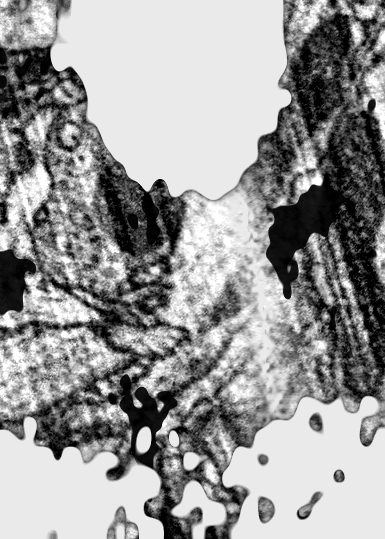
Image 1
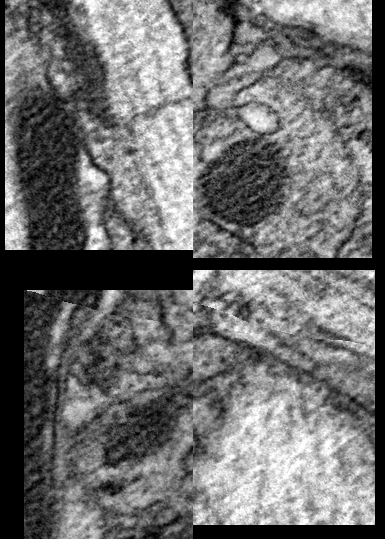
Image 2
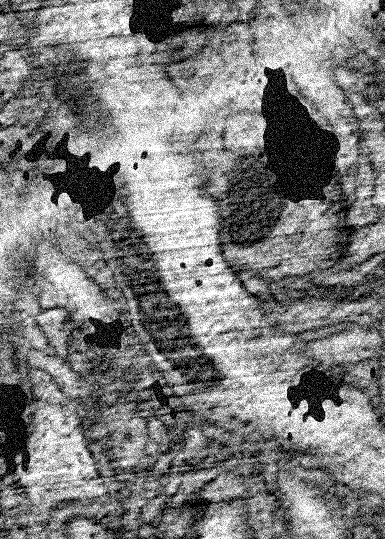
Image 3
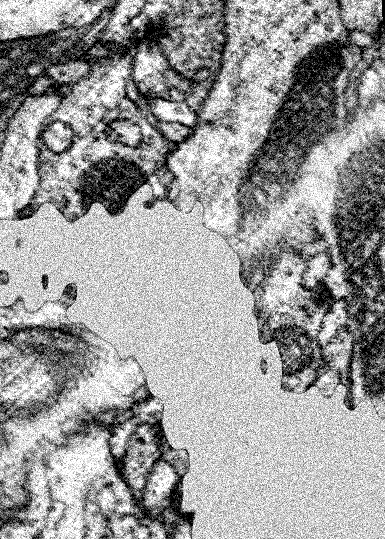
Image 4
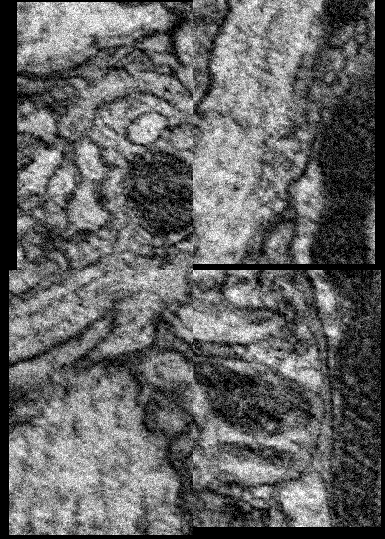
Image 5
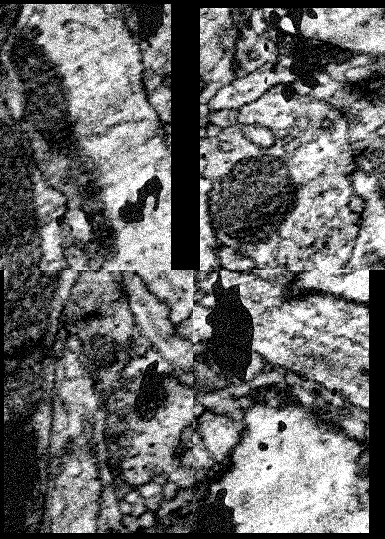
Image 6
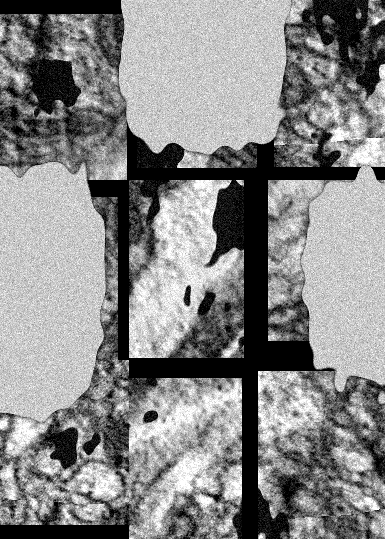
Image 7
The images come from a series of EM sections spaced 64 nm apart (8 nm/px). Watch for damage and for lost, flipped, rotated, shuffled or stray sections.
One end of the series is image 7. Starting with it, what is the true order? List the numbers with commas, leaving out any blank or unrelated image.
7, 3, 4, 1, 6, 2, 5

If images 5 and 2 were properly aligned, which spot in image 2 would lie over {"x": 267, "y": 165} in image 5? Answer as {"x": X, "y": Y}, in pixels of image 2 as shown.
{"x": 129, "y": 154}

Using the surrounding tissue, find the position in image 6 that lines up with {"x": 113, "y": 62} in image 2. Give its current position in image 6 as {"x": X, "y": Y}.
{"x": 69, "y": 83}

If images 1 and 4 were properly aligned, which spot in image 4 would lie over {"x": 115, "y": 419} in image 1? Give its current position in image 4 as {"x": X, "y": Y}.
{"x": 120, "y": 393}

